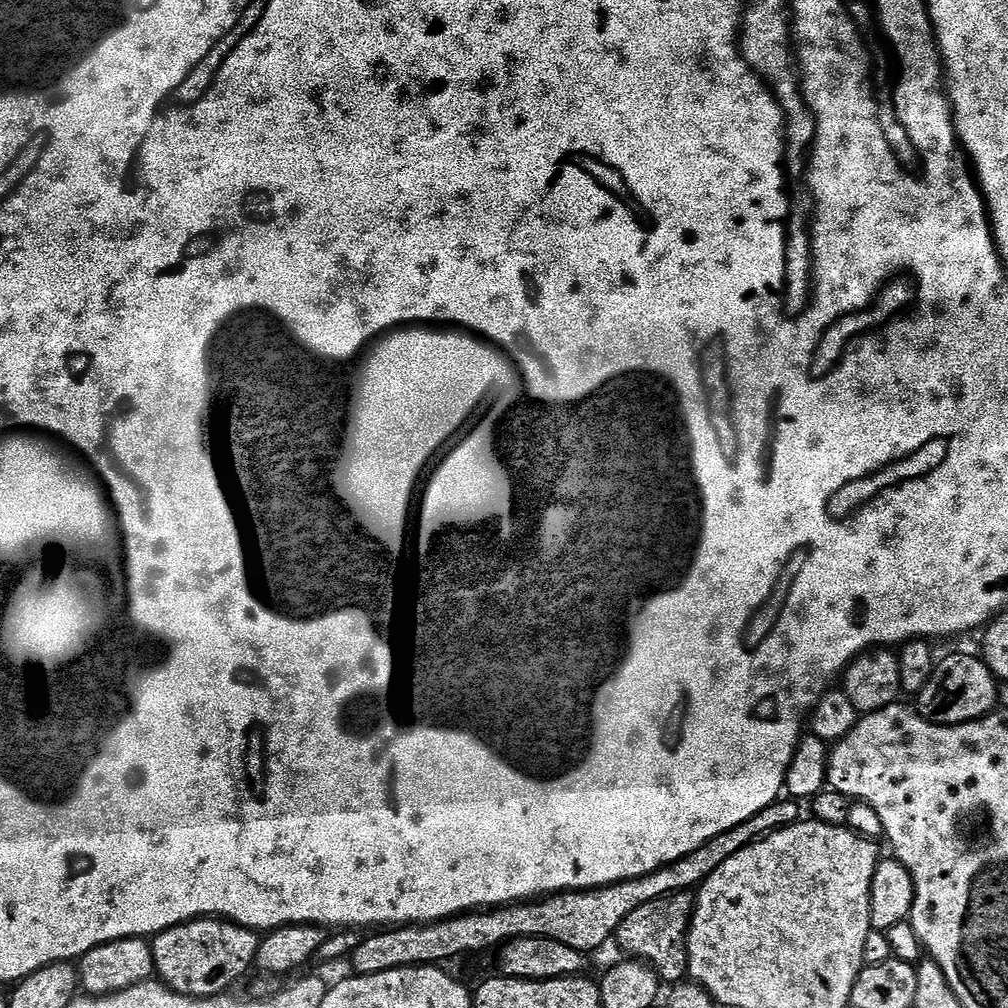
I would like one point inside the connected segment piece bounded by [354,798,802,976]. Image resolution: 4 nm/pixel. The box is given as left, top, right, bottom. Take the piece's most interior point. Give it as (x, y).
(586, 920)

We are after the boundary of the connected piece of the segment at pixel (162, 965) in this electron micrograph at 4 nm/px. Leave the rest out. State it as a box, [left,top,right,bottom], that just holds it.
[151,918,262,996]

